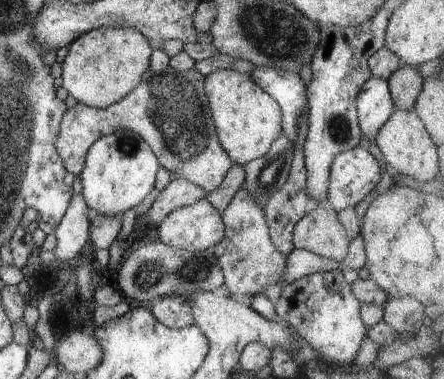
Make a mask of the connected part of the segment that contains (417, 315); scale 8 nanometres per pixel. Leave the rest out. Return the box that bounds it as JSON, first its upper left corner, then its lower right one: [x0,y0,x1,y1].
[382,297,426,334]

